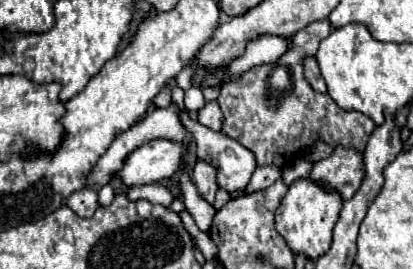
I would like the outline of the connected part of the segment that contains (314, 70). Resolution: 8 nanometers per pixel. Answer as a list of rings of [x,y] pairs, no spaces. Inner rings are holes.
[[[306,57],[306,59],[304,59],[304,75],[306,75],[308,83],[310,83],[316,91],[326,93],[326,83],[324,83],[324,79],[322,79],[322,75],[320,75],[320,69],[318,69],[316,59],[312,59],[312,57]]]

